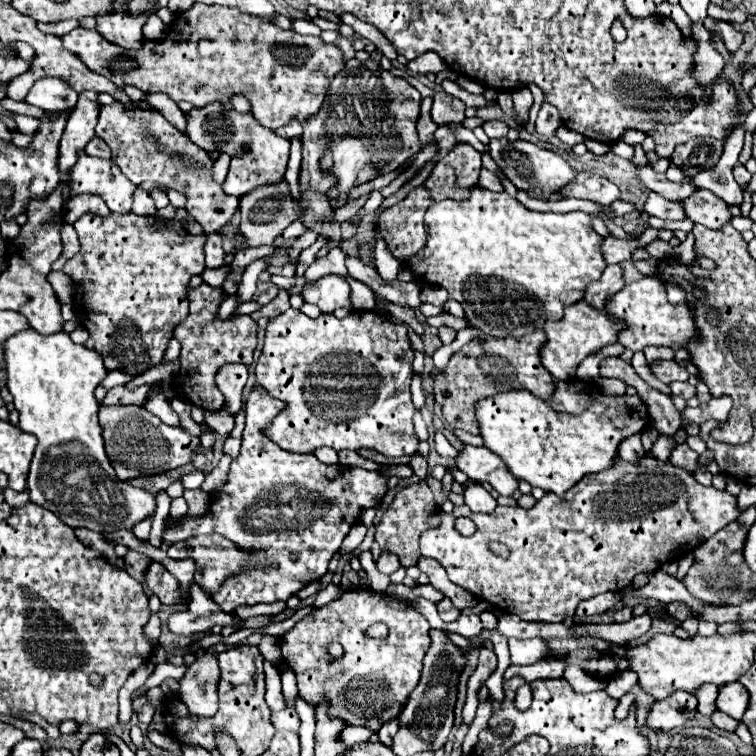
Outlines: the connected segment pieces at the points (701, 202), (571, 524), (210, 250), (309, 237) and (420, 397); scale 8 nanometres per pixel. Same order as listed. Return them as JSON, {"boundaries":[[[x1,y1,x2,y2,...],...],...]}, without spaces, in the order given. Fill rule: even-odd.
{"boundaries":[[[695,190,689,200,679,200,687,218,711,230,721,230,729,222,731,212,727,204,709,190]],[[645,456,639,464,615,460,613,468,587,476,559,498,547,492,533,508,521,506,497,506,489,514,473,514,467,506,457,506,453,512,439,512,441,524,427,528,421,536,421,554,435,558,449,574,449,580,479,600,495,602,509,614,517,614,523,620,563,622,567,616,575,618,579,602,605,592,621,592,631,584,639,572,655,572,667,560,681,560,695,550,703,540,711,538,717,530,737,520,737,500,729,492,721,492,713,486,699,484,691,472],[457,516,469,516,477,524,477,532,469,538,451,534,451,522],[501,542,509,548,509,558,501,558,491,552,489,544]],[[211,232,211,234,203,234,205,236,205,256,207,256,207,266,209,268,219,268,219,266,223,266,225,262,223,262,223,256,225,256,225,252,223,252,223,248,221,248,221,236,219,234,215,234,215,232]],[[307,232,307,234,299,236,299,238,295,240,295,244,289,248,289,256,291,256,291,260,295,262,295,260,297,260,297,256,299,256,299,252,301,252,303,248,307,248,307,246,315,244,315,240,317,240,317,238,318,234,315,234,315,232]],[[413,374,413,380,411,380,411,394,413,394,413,404,417,408,423,408,425,406,425,392,423,392,423,376,421,374]]]}

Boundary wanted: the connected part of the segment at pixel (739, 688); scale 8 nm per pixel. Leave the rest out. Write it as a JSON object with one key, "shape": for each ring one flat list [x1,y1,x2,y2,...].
{"shape":[[731,682,725,684,723,688,719,688,719,696,717,696,717,708,725,714,729,714,735,720,741,720,743,712,747,710,749,704,749,692,745,690,743,684,739,682]]}

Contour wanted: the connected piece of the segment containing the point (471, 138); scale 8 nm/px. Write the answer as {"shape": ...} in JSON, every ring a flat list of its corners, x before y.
{"shape":[[452,123,445,126,455,133,458,142,468,143,481,153,485,151,485,146,476,138,472,130,465,128,460,123]]}

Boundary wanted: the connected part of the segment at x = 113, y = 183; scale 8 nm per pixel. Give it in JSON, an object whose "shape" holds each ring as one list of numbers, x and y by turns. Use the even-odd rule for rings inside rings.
{"shape":[[79,152,75,168,71,168,71,180,67,180,67,190,71,196,77,194,97,194,105,200,111,212,127,214,131,212,131,200,135,194,135,184,119,172,119,166,111,160,93,158]]}

